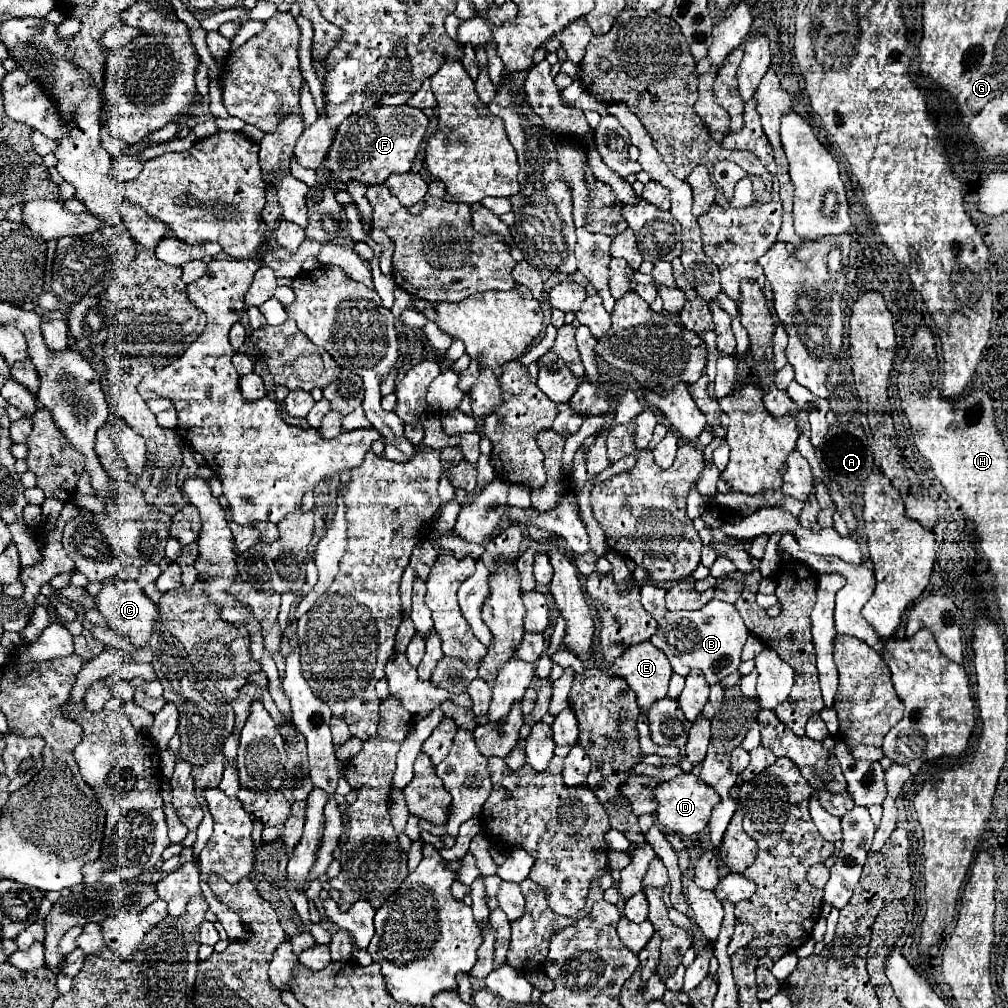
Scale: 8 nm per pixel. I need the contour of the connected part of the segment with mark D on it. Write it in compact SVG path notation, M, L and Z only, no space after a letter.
M685 773L681 777L677 777L677 779L663 781L661 785L655 787L655 797L659 801L659 805L657 805L657 821L665 829L671 829L673 833L681 833L681 835L701 833L709 823L711 811L715 809L715 805L719 805L717 791L713 787L709 787L707 783L703 783L693 773Z

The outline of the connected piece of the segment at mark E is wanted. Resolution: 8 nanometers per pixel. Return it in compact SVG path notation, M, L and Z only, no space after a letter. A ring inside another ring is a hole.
M649 641L631 645L611 667L613 675L619 675L635 691L641 709L649 709L655 701L667 695L671 665L667 655Z

